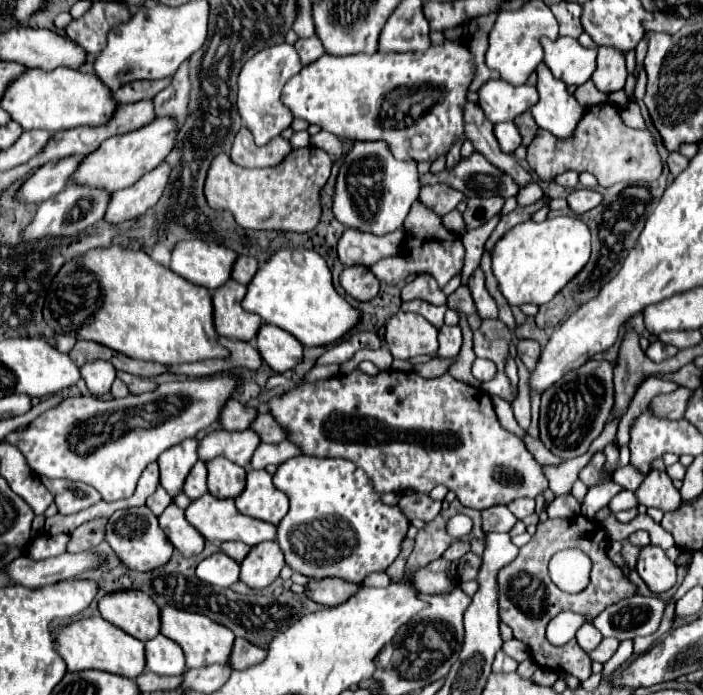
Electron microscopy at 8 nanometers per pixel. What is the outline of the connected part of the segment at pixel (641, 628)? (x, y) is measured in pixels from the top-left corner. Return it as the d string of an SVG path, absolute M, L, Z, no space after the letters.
M629 596L619 604L603 610L593 626L603 634L617 640L631 640L635 636L651 636L657 632L665 612L665 602L661 596Z

